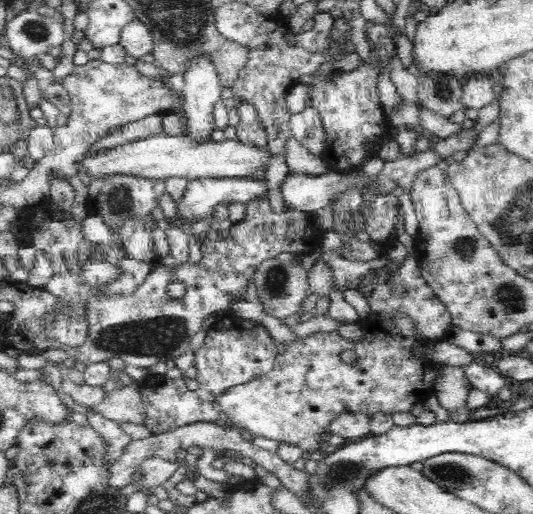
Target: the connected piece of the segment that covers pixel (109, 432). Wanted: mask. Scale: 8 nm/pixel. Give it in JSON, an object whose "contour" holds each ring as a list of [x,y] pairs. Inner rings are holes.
{"contour":[[[96,407],[85,408],[84,415],[87,417],[88,425],[101,436],[105,443],[101,465],[109,468],[125,452],[126,446],[132,441],[132,438],[124,432],[120,424],[102,417]]]}

